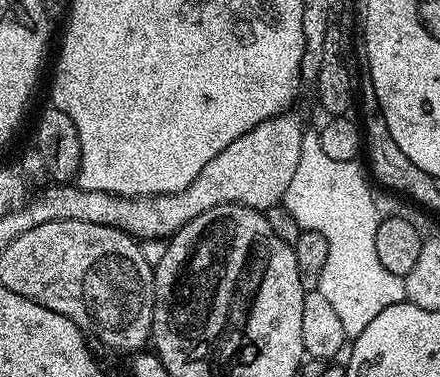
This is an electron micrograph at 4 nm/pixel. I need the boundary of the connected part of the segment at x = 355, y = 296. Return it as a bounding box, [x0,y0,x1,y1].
[285,134,407,341]

